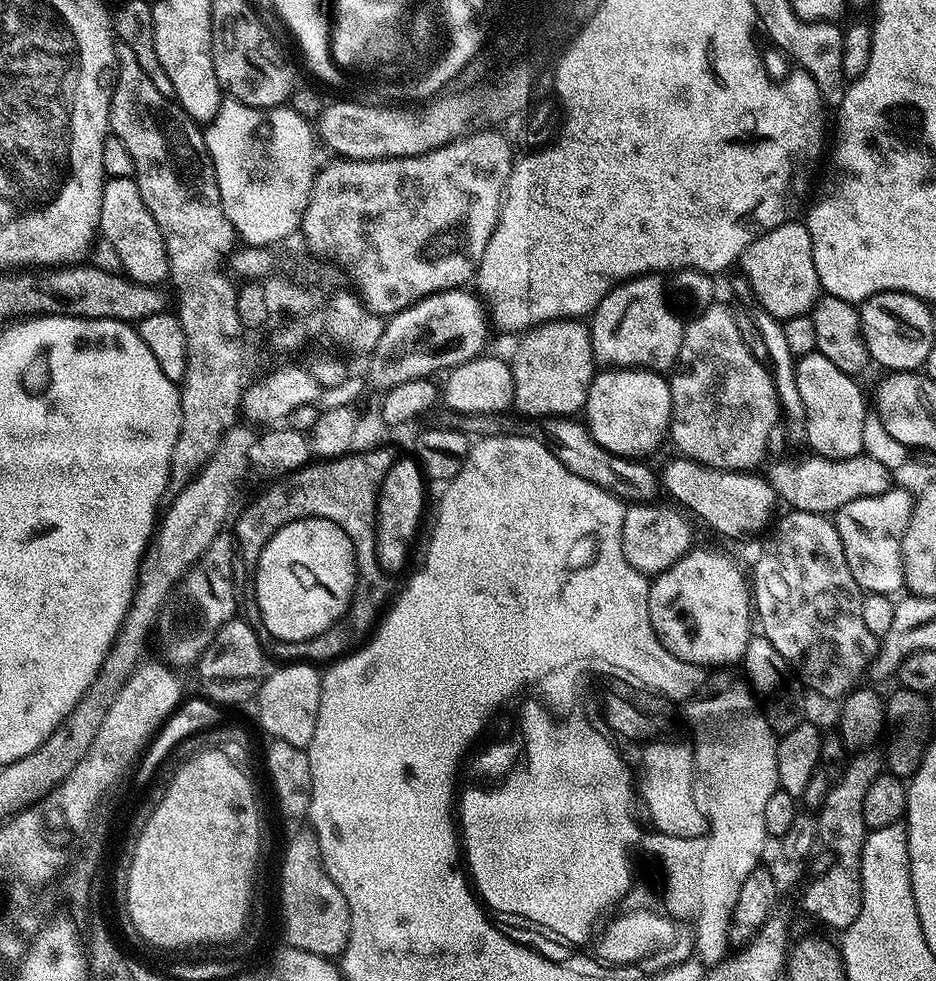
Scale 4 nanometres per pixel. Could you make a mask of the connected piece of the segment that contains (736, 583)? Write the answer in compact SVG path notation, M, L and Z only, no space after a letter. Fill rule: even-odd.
M696 546L653 580L656 581L647 585L652 630L674 658L709 670L724 670L727 664L739 665L743 661L754 635L754 597L749 577L734 557L716 548Z

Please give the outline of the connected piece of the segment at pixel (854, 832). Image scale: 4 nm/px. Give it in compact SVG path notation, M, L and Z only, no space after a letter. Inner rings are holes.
M879 751L855 753L845 763L844 773L831 785L824 804L818 809L818 840L831 856L831 864L824 873L817 875L812 880L813 884L805 890L804 912L828 928L843 930L850 927L854 918L858 918L858 910L862 910L860 855L870 831L862 818L862 805L874 778L881 776L885 768L884 757Z

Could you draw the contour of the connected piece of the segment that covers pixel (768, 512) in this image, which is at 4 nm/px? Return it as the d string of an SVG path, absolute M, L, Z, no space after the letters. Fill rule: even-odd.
M688 457L674 458L660 470L660 484L663 491L665 488L673 497L670 498L678 500L676 502L683 509L694 512L714 531L728 538L746 538L760 531L763 533L769 527L775 517L778 497L772 484L763 475L722 471L720 468L706 467Z

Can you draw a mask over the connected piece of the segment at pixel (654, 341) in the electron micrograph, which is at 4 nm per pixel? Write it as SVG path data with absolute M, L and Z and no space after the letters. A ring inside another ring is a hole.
M656 274L633 276L611 288L596 311L591 313L593 354L601 365L650 368L661 374L675 369L682 350L685 321L672 313L673 305L666 295L666 284L664 288L660 280L663 279Z

